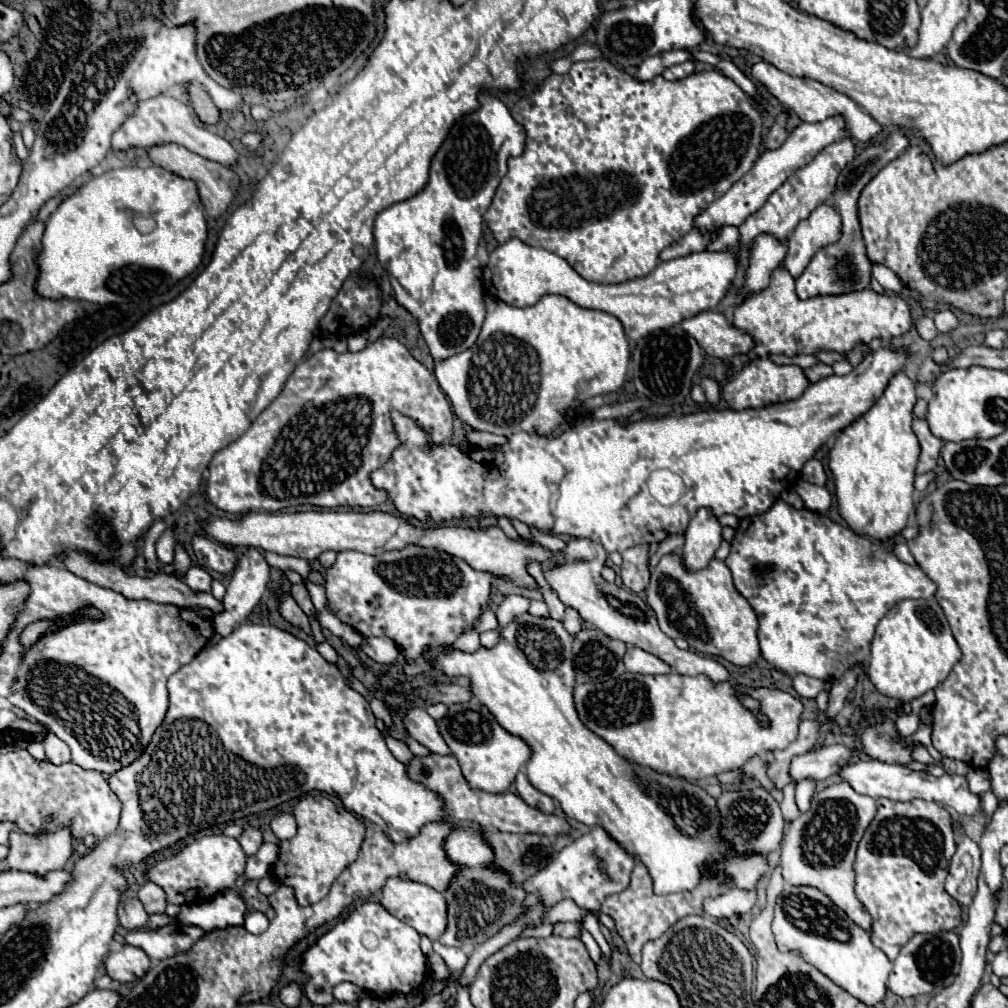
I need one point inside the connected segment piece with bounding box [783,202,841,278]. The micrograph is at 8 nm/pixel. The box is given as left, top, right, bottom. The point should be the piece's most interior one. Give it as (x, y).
(823, 227)

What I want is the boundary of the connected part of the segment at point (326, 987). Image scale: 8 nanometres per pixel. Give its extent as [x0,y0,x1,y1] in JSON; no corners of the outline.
[301,900,427,1004]

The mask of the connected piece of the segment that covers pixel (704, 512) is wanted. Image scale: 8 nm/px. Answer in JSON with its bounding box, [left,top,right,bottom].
[681,508,721,572]

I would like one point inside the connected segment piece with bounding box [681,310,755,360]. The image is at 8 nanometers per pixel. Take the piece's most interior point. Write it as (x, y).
(717, 336)

